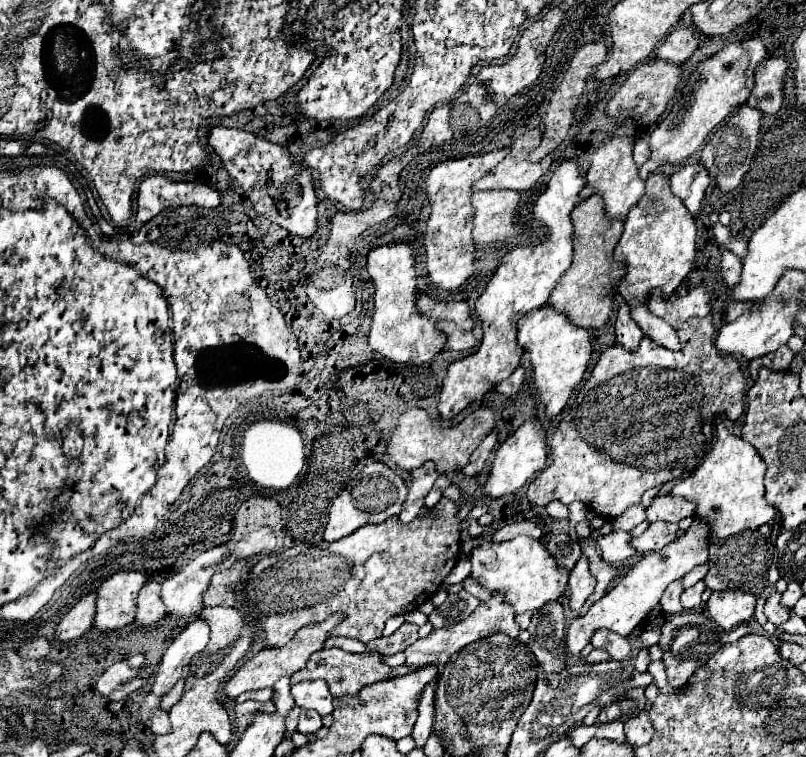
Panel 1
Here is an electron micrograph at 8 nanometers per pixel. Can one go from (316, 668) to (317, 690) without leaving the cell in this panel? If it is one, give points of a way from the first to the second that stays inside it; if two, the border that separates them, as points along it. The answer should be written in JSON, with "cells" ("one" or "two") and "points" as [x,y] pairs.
{"cells":"two","points":[[290,686],[294,686],[295,684],[298,684],[302,681],[313,681],[323,679],[327,681],[331,694],[334,696],[334,698]]}

